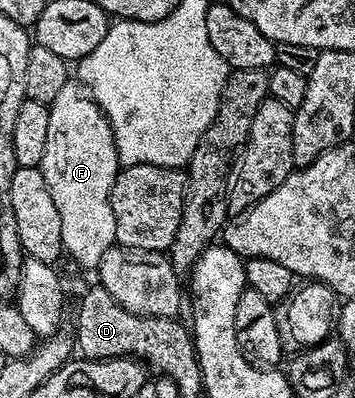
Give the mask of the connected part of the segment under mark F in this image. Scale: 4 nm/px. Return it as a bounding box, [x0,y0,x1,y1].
[41,83,121,270]

